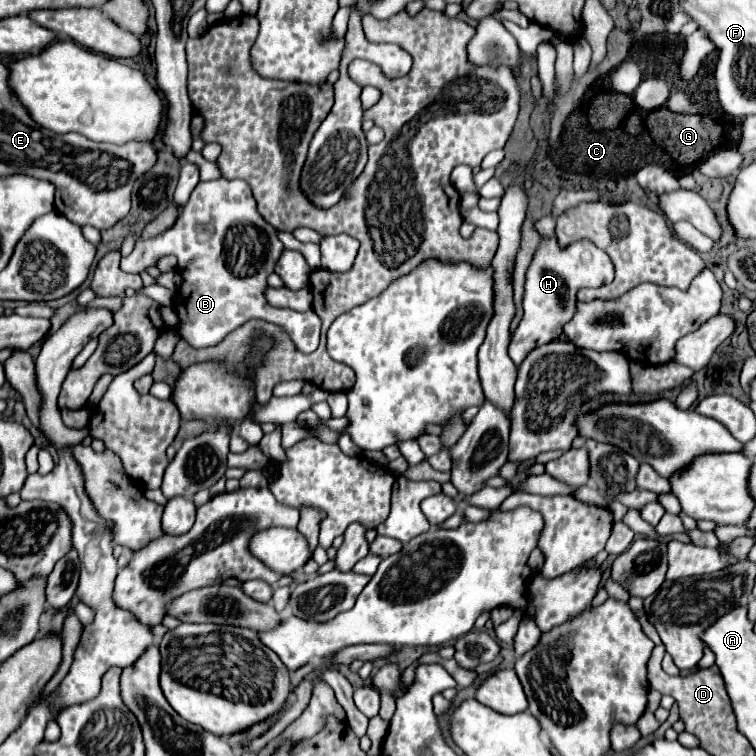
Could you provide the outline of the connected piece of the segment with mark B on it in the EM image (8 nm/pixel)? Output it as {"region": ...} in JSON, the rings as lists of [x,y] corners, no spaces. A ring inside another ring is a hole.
{"region":[[[220,178],[214,182],[200,182],[192,190],[190,200],[182,206],[176,224],[152,240],[138,240],[134,252],[121,259],[120,267],[142,272],[148,266],[154,266],[160,256],[172,254],[178,258],[182,284],[174,302],[178,314],[174,330],[192,344],[192,348],[216,346],[244,322],[256,318],[280,326],[294,346],[308,354],[314,352],[320,342],[322,320],[316,312],[274,308],[264,298],[264,288],[268,286],[266,278],[274,272],[282,248],[276,228],[258,214],[248,184],[244,180]]]}

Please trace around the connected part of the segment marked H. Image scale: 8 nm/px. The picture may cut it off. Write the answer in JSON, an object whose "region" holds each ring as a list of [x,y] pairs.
{"region":[[[556,238],[544,240],[528,266],[524,286],[526,290],[522,300],[524,316],[508,346],[508,354],[514,360],[514,364],[518,366],[520,360],[524,360],[524,354],[528,354],[532,348],[546,344],[562,334],[564,324],[572,318],[572,312],[576,310],[578,288],[610,284],[612,276],[614,276],[612,260],[608,260],[606,252],[600,252],[600,248],[588,244],[588,240],[570,244],[568,248],[560,248]]]}

